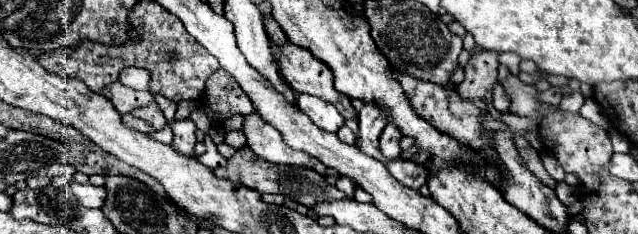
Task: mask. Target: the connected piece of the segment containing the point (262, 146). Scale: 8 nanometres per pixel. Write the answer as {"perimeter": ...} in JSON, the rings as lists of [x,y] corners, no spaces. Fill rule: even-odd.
{"perimeter":[[[256,112],[246,116],[244,122],[244,134],[248,140],[248,146],[264,160],[276,162],[276,164],[290,164],[290,166],[304,166],[312,168],[318,174],[324,176],[336,176],[332,168],[324,166],[320,160],[312,158],[310,154],[304,154],[302,150],[292,150],[284,138],[280,138],[280,132],[274,126],[268,126]]]}

